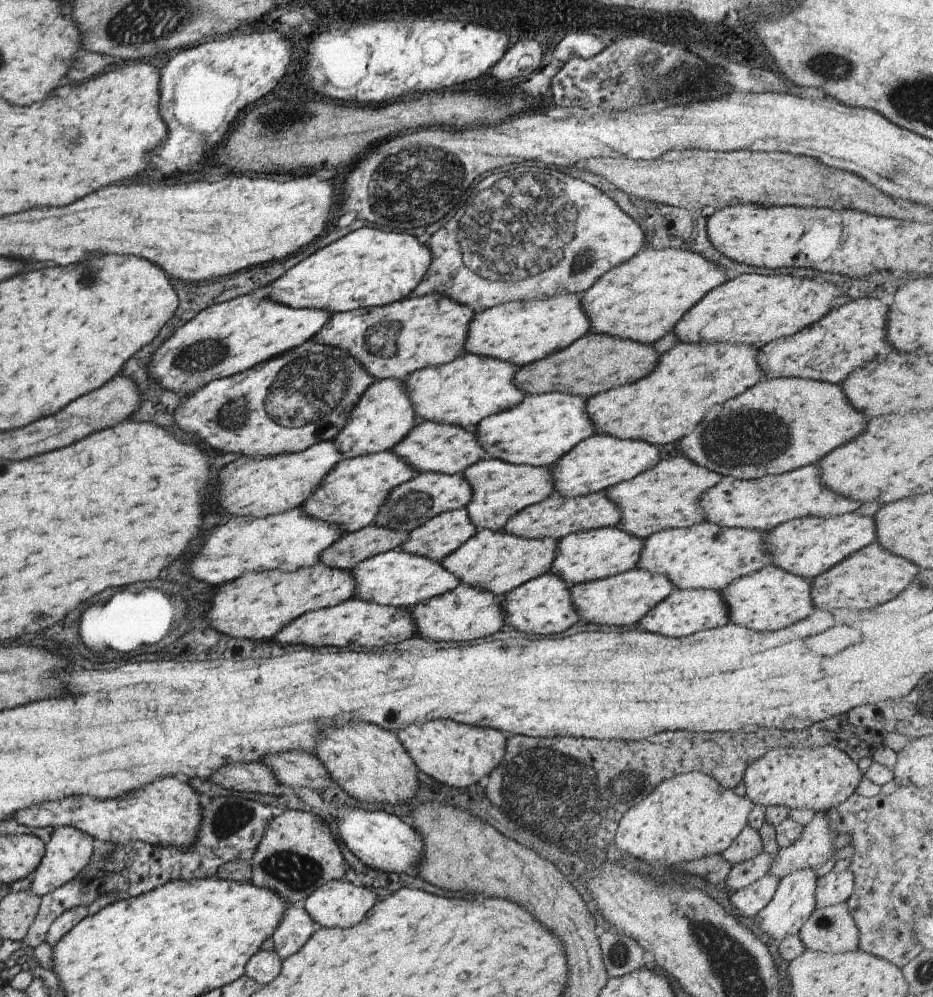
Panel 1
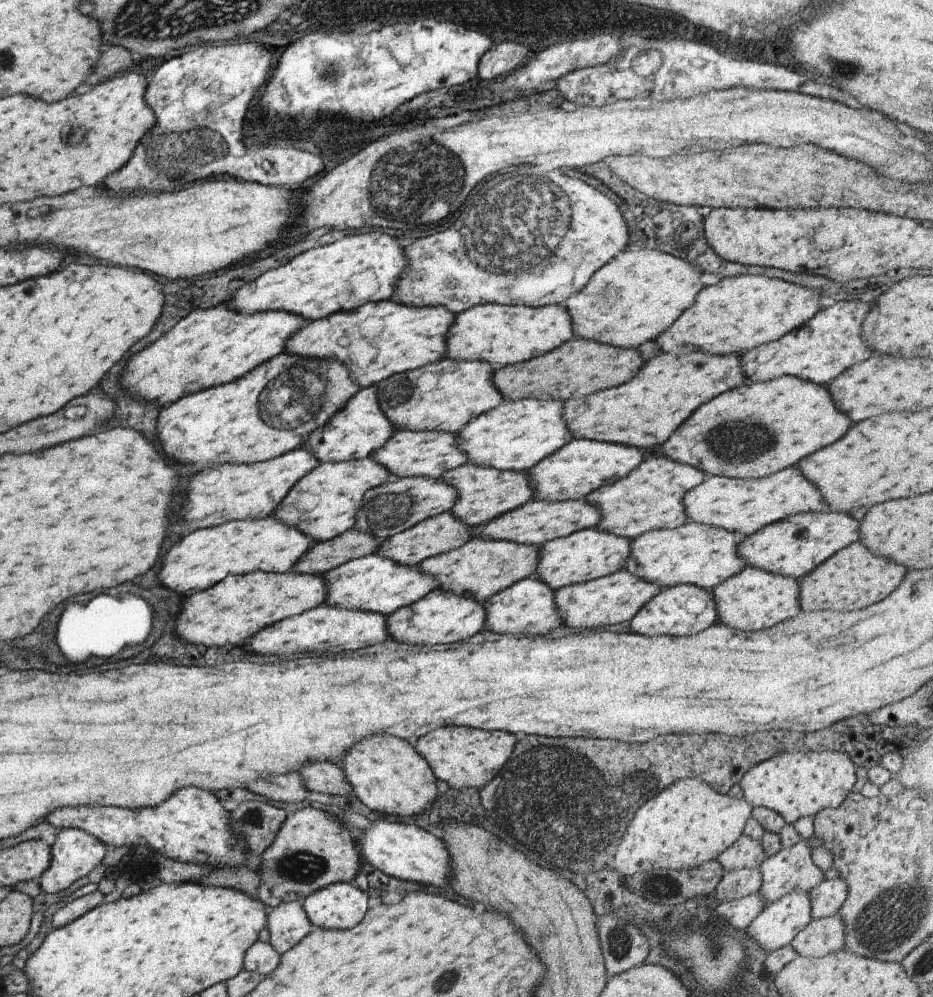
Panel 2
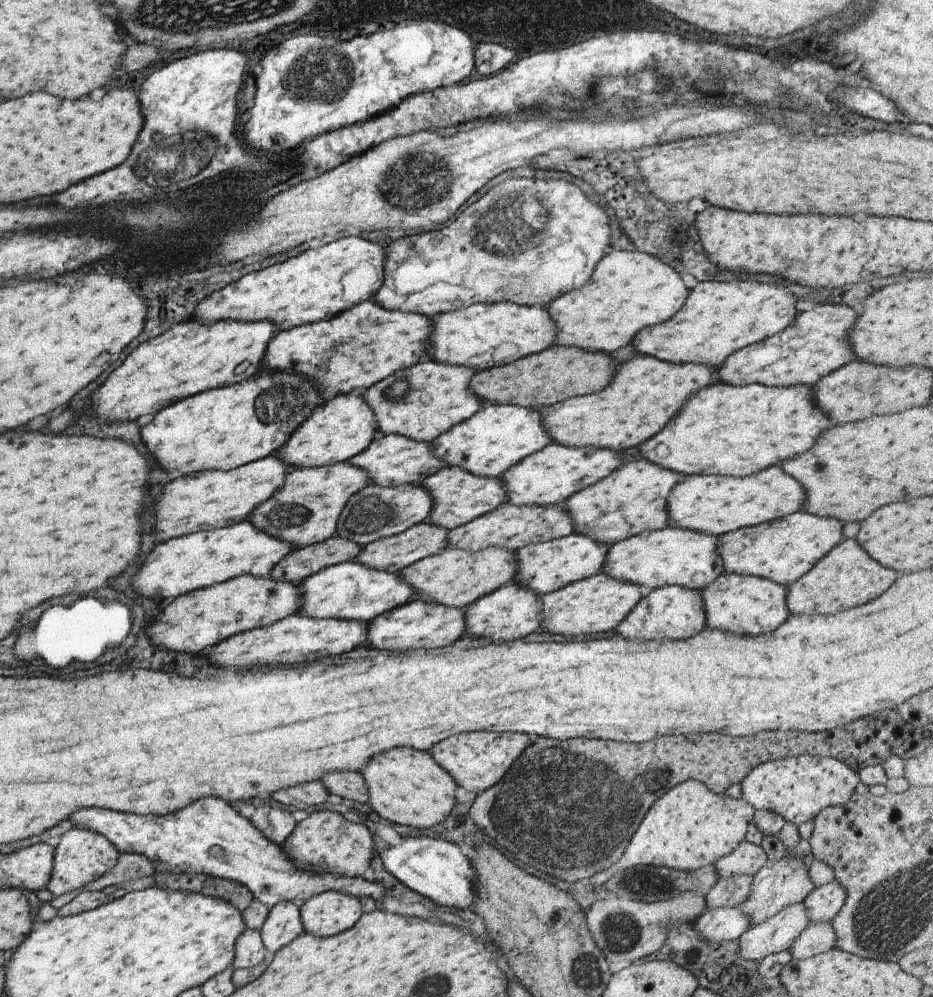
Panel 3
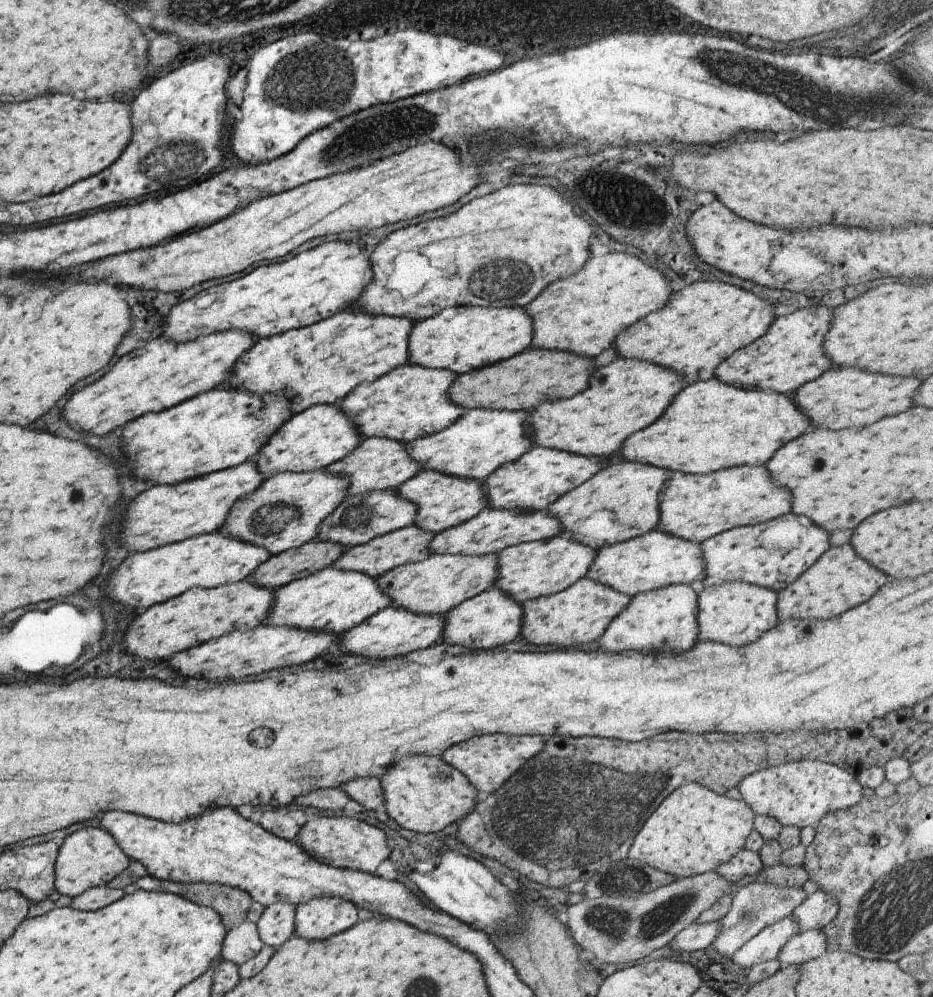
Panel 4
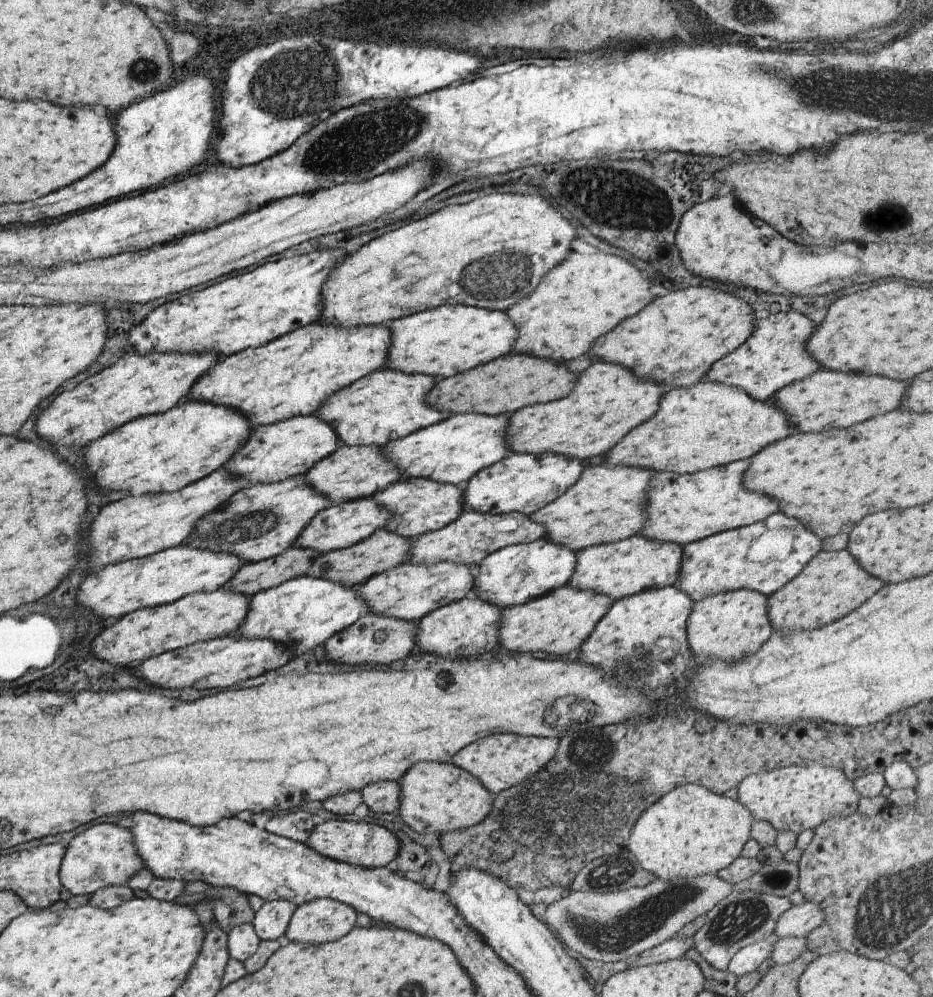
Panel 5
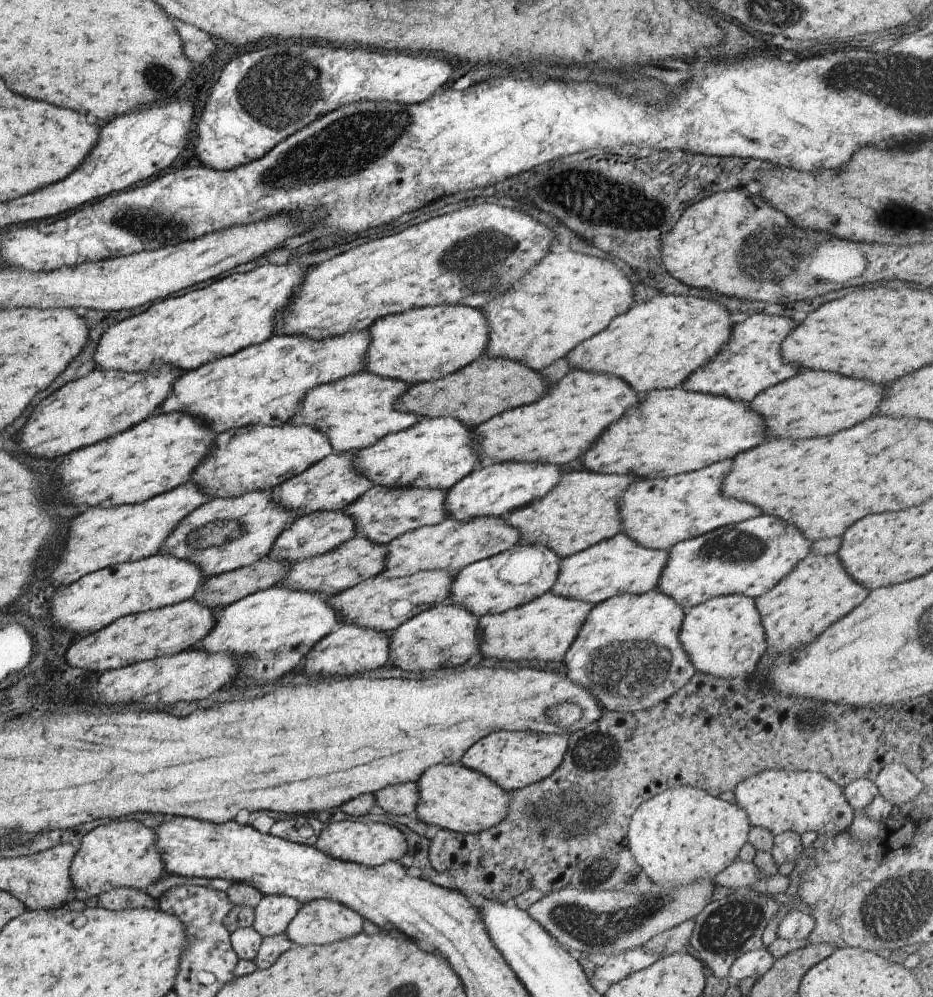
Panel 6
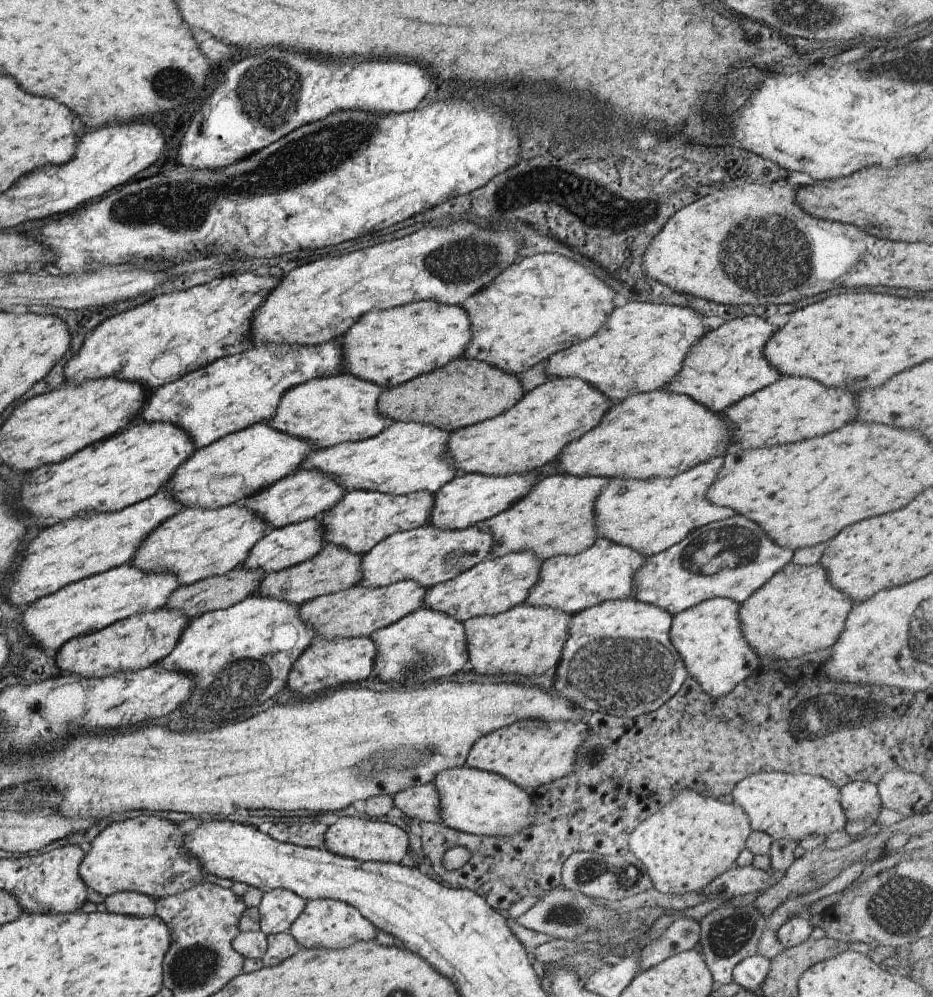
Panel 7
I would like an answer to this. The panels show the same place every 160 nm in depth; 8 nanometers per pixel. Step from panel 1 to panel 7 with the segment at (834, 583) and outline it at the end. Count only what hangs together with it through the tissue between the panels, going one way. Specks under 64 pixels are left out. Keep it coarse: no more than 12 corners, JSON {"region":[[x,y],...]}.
{"region":[[789,562],[738,604],[759,660],[832,647],[852,604]]}

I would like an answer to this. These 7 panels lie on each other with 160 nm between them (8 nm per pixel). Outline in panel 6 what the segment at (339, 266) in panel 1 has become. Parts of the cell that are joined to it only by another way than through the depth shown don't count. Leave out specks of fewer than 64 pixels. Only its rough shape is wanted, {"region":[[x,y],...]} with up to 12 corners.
{"region":[[266,263],[109,326],[101,371],[188,372],[273,335],[307,268]]}

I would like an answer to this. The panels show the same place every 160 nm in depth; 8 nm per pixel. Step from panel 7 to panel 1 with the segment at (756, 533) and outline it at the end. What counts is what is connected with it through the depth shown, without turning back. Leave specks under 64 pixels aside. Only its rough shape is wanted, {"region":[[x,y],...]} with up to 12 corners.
{"region":[[854,512],[804,516],[763,536],[771,564],[809,582],[873,542]]}

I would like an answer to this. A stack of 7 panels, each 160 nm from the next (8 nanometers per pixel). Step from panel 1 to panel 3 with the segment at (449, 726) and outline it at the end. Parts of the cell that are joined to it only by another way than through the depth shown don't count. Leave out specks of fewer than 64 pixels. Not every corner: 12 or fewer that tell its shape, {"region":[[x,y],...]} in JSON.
{"region":[[471,732],[431,758],[477,795],[501,780],[527,734]]}

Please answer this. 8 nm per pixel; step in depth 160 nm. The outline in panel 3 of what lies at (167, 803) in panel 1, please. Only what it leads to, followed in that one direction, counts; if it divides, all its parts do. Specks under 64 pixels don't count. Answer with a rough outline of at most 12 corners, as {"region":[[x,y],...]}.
{"region":[[234,805],[163,816],[87,808],[74,824],[154,874],[235,881],[269,908],[380,882],[298,869]]}

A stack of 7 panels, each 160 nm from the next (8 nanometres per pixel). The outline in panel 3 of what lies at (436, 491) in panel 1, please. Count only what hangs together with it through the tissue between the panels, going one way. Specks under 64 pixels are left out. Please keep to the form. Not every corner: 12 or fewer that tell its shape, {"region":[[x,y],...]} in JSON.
{"region":[[367,482],[338,514],[335,534],[360,547],[427,521],[419,484]]}

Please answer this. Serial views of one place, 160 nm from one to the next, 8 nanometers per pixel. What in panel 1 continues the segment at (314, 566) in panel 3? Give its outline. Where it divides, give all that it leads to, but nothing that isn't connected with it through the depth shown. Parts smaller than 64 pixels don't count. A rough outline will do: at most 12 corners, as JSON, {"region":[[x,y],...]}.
{"region":[[367,525],[341,534],[318,562],[349,571],[407,535]]}

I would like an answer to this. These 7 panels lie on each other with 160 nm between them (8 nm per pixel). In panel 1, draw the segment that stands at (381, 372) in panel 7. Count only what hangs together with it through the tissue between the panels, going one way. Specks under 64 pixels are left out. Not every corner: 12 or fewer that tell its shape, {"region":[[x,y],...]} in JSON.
{"region":[[577,292],[473,313],[464,352],[518,368],[588,332]]}

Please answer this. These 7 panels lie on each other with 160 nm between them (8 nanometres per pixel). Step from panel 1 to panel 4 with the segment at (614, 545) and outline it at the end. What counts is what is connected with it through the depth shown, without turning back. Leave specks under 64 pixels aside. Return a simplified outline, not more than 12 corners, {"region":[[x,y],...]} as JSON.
{"region":[[562,534],[495,554],[517,604],[585,578],[594,554]]}

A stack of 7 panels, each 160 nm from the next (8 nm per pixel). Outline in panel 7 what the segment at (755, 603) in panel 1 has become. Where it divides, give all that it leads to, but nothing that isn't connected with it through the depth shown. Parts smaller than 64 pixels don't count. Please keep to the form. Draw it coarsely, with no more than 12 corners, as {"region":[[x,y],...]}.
{"region":[[713,597],[672,615],[688,676],[721,696],[759,663],[738,604]]}

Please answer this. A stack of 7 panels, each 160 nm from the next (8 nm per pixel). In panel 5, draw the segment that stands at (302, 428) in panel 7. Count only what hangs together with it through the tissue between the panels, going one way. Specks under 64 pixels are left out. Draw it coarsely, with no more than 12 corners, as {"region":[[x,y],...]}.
{"region":[[383,366],[313,415],[340,445],[382,447],[449,416],[427,375]]}

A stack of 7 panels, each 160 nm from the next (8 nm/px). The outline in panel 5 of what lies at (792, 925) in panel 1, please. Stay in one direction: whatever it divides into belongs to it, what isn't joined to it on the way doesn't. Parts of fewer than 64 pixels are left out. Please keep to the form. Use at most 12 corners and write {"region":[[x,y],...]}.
{"region":[[766,939],[739,949],[726,970],[737,978],[759,968],[770,956]]}

